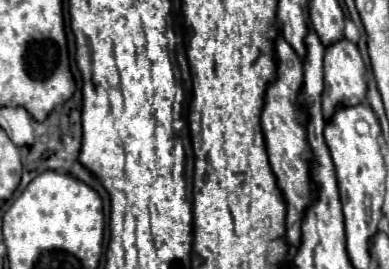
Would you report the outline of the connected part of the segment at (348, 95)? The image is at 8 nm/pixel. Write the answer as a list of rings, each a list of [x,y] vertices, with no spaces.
[[[346,38],[326,46],[324,52],[324,94],[322,112],[328,120],[338,106],[364,102],[366,78],[358,46]]]

